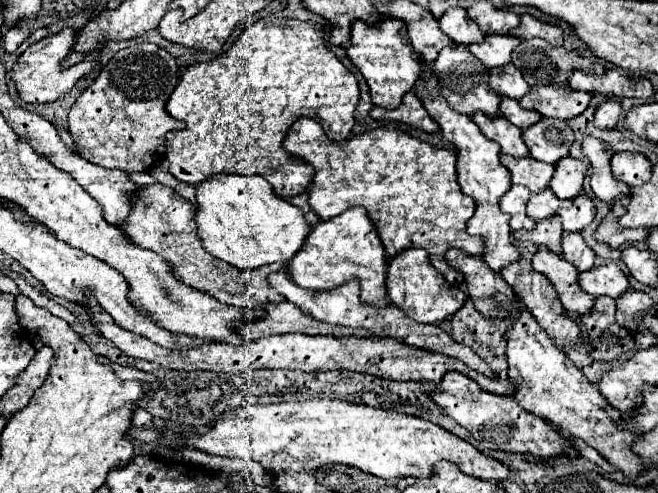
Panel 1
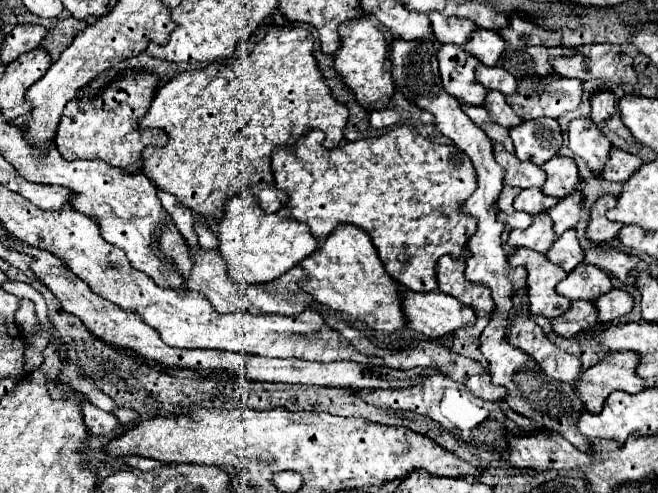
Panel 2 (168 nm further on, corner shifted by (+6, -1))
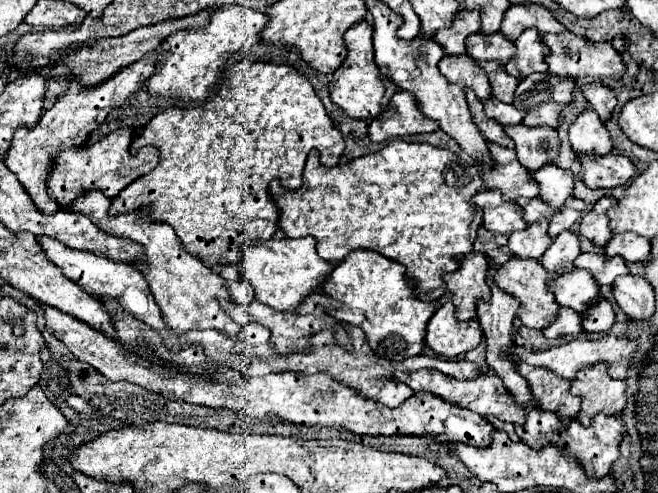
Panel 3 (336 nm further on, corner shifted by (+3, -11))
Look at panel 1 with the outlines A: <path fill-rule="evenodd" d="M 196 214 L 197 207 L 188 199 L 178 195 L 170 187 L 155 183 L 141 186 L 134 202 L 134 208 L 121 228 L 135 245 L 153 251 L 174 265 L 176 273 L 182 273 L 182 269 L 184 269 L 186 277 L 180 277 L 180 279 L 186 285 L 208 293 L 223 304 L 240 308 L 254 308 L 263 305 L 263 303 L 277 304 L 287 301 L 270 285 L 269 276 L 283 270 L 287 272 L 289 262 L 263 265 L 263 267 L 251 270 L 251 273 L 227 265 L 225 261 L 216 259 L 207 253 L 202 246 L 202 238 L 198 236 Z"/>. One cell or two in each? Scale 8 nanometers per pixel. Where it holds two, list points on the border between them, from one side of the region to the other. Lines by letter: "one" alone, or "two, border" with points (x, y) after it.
A: one

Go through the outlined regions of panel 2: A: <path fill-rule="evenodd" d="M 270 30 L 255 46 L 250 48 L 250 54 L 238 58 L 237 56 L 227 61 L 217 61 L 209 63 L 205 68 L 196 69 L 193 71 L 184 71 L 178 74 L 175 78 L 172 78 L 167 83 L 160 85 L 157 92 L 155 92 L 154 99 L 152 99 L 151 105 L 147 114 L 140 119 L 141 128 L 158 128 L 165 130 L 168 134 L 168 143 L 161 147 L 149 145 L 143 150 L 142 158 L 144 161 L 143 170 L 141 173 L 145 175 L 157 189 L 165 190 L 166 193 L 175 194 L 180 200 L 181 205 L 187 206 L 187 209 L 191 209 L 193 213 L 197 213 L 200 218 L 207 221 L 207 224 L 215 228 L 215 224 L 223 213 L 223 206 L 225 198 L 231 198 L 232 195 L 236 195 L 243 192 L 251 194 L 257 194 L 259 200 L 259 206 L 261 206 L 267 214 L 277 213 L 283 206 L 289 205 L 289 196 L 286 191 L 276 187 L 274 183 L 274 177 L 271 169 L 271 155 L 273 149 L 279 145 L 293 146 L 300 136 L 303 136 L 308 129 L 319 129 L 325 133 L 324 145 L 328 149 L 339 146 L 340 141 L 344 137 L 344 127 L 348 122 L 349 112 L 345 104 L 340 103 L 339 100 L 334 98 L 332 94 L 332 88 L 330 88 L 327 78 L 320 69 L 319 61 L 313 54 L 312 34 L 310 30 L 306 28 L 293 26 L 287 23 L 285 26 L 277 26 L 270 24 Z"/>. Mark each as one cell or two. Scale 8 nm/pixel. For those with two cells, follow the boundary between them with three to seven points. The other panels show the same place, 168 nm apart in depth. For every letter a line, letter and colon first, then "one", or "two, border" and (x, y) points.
A: one

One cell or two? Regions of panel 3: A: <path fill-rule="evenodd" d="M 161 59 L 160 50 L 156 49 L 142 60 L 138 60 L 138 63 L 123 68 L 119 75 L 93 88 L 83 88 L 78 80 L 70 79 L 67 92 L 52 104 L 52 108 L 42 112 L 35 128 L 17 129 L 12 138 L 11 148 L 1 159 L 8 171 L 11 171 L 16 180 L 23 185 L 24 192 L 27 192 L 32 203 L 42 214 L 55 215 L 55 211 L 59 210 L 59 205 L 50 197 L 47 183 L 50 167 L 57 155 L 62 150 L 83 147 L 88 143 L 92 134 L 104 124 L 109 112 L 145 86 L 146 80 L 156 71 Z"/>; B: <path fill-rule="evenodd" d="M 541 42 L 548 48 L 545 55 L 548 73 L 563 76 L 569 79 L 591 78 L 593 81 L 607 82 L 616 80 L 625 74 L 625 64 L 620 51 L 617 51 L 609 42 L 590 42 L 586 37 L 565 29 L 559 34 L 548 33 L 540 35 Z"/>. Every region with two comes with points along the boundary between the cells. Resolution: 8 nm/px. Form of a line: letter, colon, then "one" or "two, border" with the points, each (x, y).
A: one
B: one

